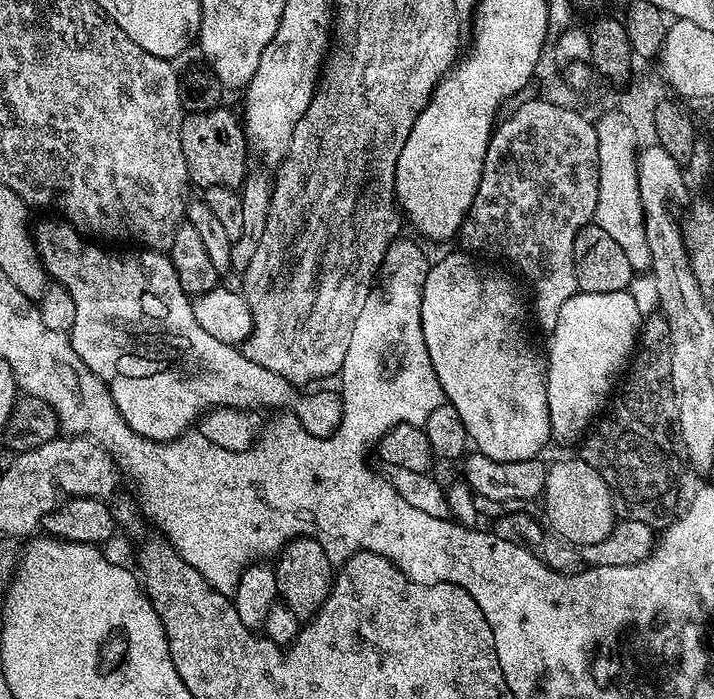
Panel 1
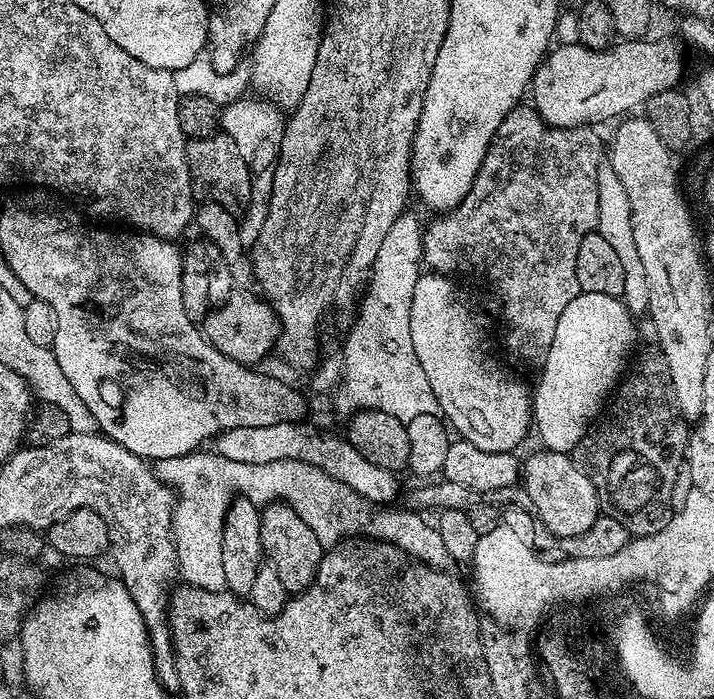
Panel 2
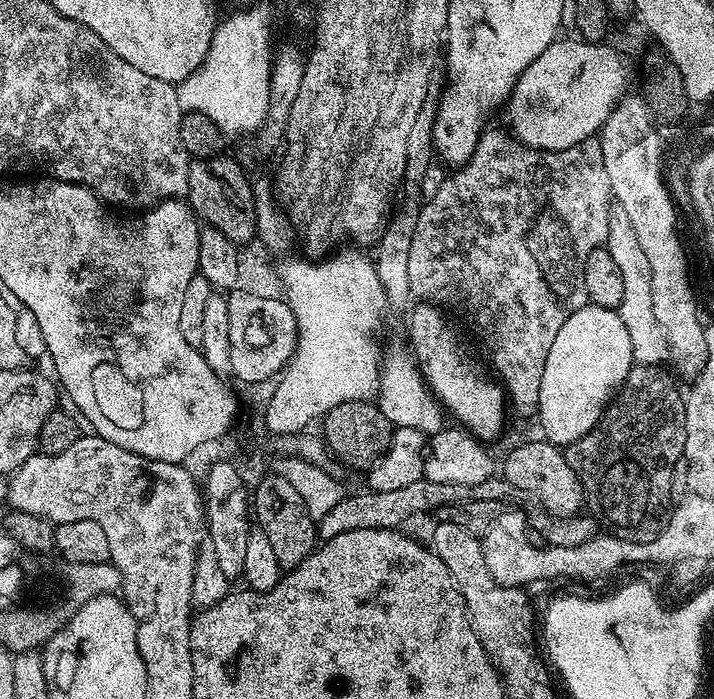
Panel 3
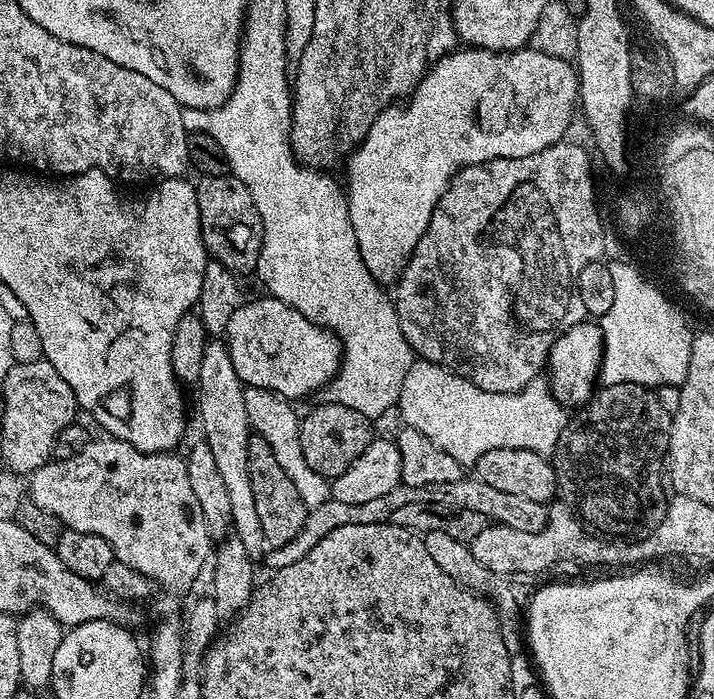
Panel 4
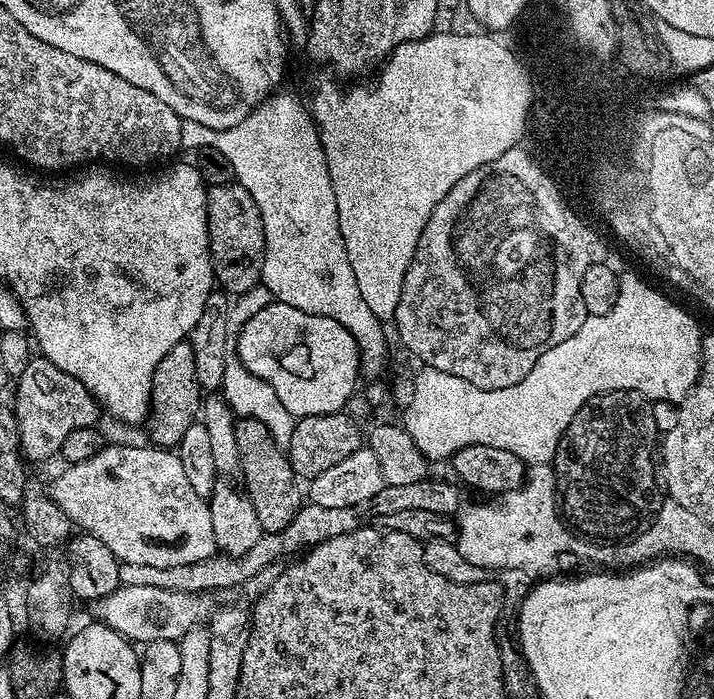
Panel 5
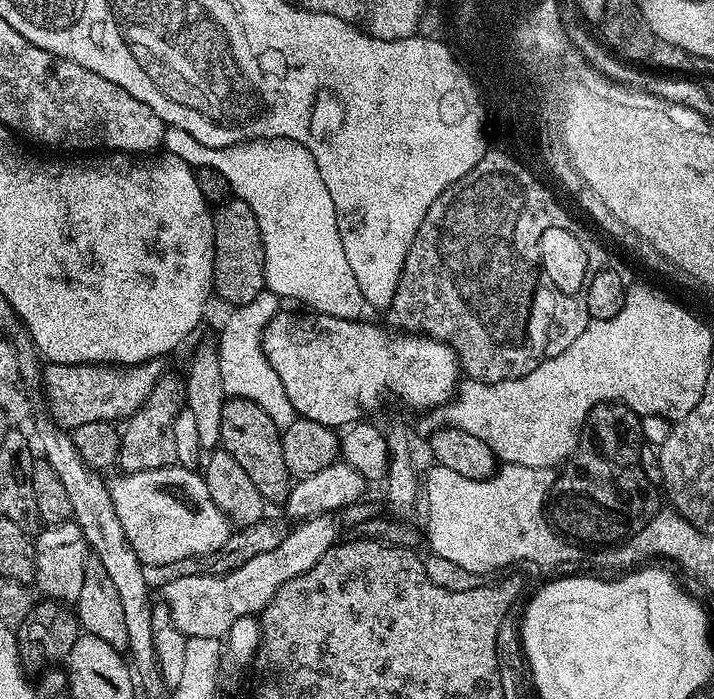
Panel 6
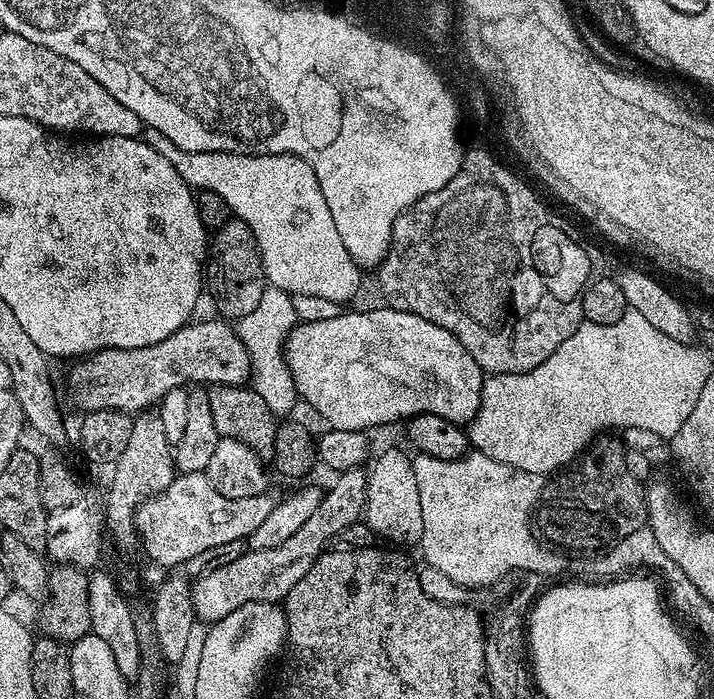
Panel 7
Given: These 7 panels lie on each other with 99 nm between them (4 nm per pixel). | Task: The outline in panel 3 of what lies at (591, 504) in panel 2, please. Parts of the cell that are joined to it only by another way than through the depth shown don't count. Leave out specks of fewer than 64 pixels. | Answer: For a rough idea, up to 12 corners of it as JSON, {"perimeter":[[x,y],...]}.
{"perimeter":[[543,438],[504,460],[503,479],[550,514],[585,507],[567,455]]}

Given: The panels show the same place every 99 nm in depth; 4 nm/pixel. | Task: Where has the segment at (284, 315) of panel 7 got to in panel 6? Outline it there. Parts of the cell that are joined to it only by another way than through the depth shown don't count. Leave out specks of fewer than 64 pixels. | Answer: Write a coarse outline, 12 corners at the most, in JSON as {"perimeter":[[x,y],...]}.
{"perimeter":[[267,290],[220,328],[225,397],[246,398],[283,430],[298,417],[264,353],[281,308]]}

